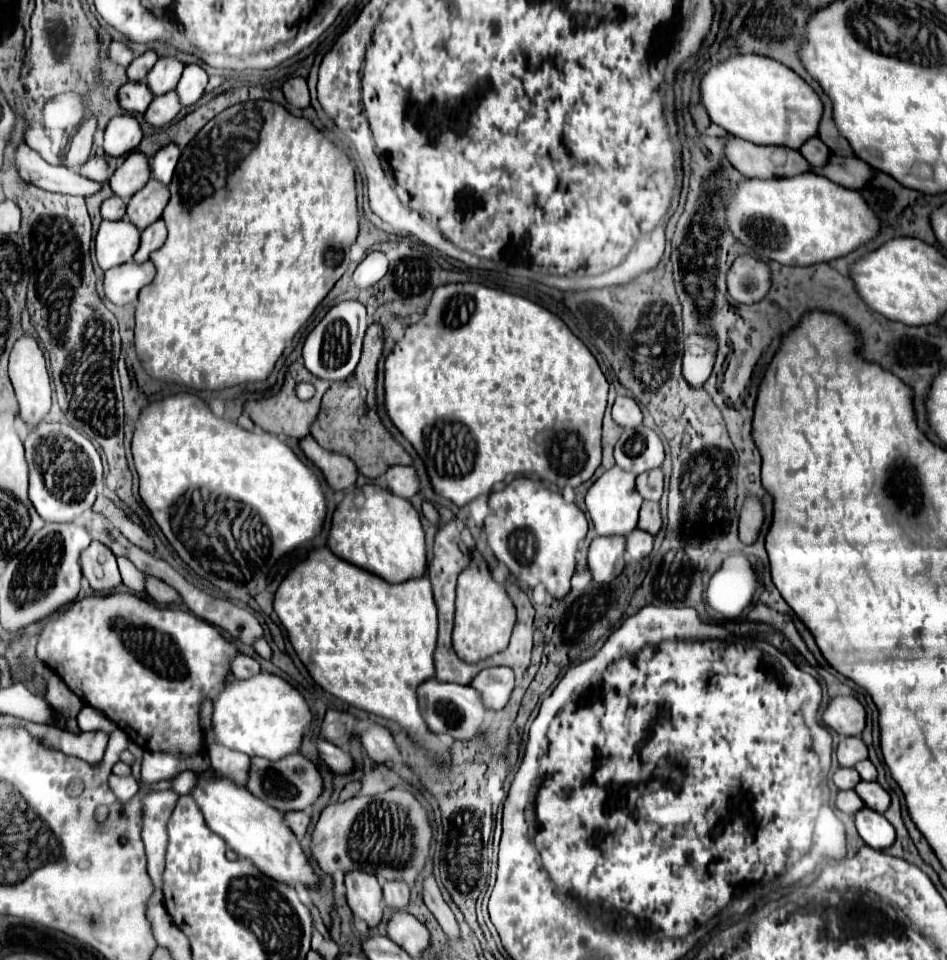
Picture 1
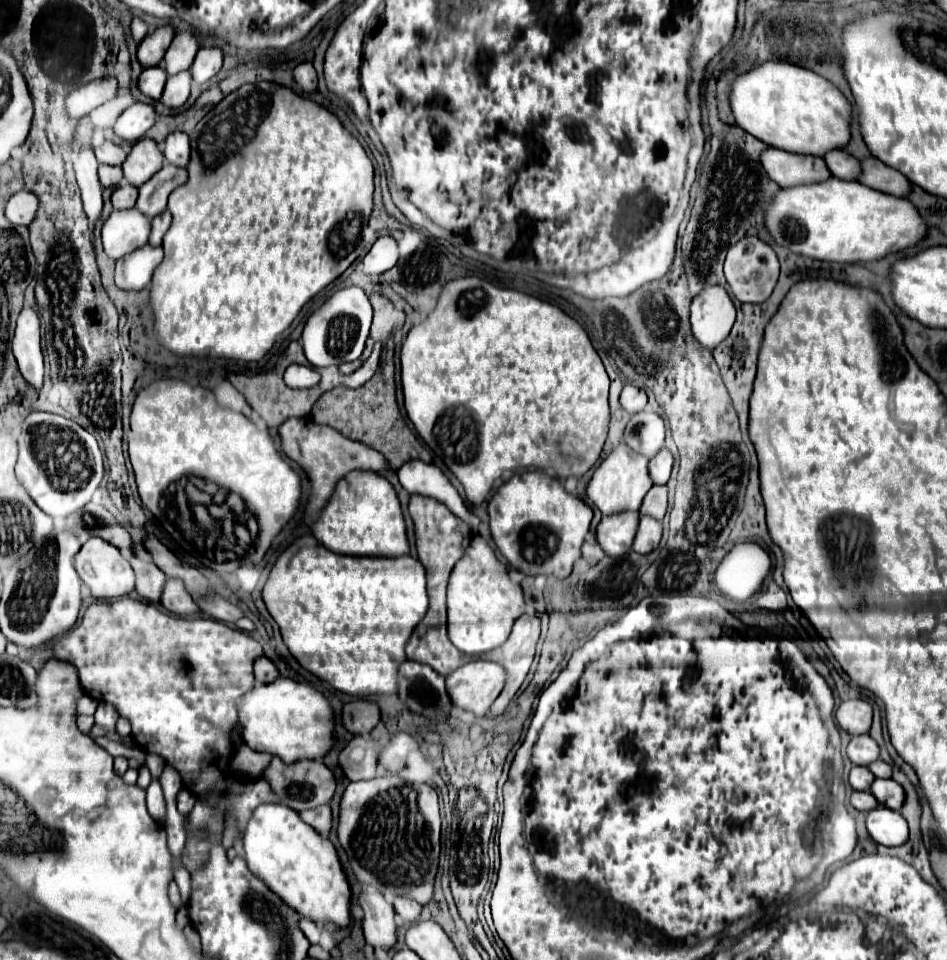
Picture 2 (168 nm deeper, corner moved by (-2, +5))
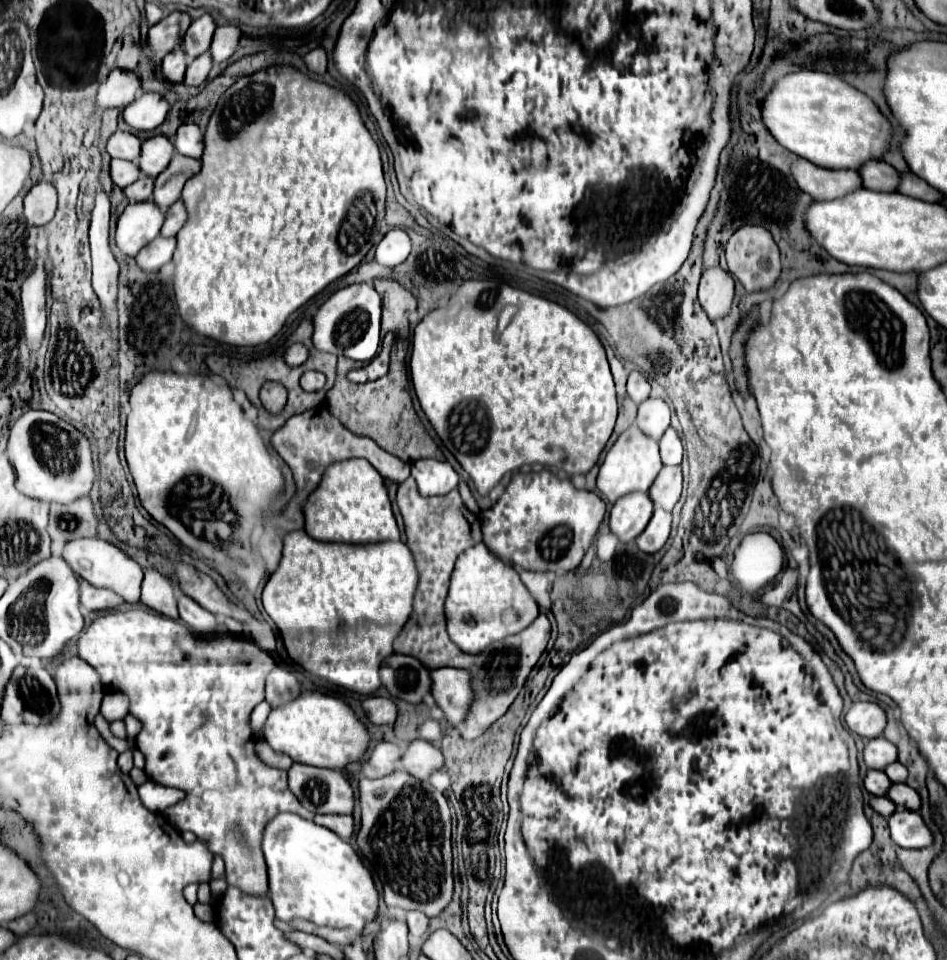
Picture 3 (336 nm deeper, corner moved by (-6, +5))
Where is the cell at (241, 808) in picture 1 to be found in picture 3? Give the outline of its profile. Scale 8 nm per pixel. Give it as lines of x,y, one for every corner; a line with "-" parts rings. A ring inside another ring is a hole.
277,814
263,832
263,856
269,874
269,898
279,920
289,922
295,930
317,934
331,944
351,944
367,922
377,914
377,890
369,870
351,844
341,840
329,828
317,826
313,820
303,820
297,814

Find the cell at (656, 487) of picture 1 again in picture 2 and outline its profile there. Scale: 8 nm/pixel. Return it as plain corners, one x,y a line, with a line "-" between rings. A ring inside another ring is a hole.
667,448
659,450
659,454
655,454
649,462
649,474
653,478
653,484
667,484
671,468
673,468
673,454

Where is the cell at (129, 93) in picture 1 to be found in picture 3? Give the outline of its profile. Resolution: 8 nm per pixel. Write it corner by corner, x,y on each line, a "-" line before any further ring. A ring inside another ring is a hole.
173,50
171,54
167,54
161,62
161,76
165,82
171,84
179,84
183,82
183,74
185,74
185,54
181,50

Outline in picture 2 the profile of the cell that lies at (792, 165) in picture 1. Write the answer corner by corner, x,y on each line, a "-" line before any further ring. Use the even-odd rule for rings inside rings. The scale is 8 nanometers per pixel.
769,148
761,154
761,164
781,188
825,182
831,178
825,160
819,156
801,156
779,148

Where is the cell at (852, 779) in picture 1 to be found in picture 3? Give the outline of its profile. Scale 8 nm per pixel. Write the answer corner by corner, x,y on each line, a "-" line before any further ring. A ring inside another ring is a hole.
869,770
867,776
865,776
865,780
863,780
863,786
865,786
865,790
867,790
869,794
873,794
873,796
883,796
883,794
887,792
887,788
891,786
891,780
889,780
887,774
881,772
881,770

